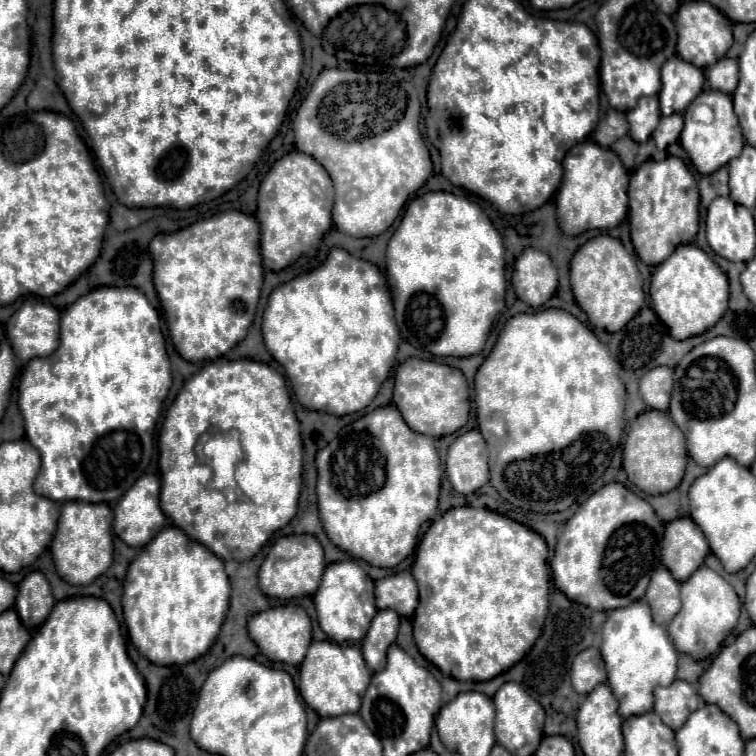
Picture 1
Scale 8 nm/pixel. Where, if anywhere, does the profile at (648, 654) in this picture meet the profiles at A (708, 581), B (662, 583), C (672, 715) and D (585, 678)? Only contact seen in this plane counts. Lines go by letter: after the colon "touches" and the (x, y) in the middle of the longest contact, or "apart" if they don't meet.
A: touches (673, 642)
B: touches (651, 614)
C: touches (654, 690)
D: touches (603, 663)

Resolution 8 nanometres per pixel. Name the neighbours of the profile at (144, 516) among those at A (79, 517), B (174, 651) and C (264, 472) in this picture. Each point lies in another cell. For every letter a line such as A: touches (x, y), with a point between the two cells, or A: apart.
A: touches (111, 521)
B: touches (153, 537)
C: touches (159, 499)

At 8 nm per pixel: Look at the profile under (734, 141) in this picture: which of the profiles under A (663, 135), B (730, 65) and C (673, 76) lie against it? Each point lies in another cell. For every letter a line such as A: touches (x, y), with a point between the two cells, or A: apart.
A: touches (682, 127)
B: touches (722, 91)
C: touches (691, 101)

